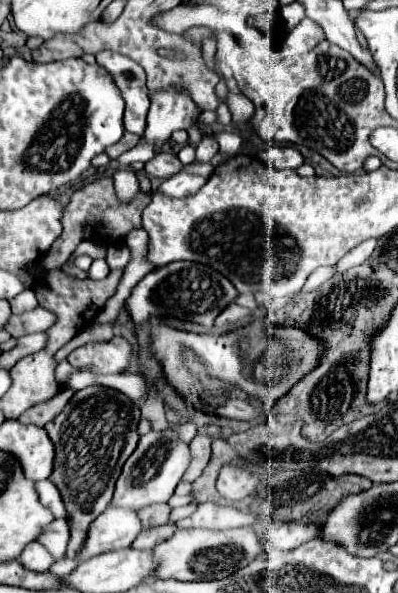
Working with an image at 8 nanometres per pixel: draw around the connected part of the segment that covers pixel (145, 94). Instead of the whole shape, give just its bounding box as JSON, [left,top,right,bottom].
[95,51,149,135]

